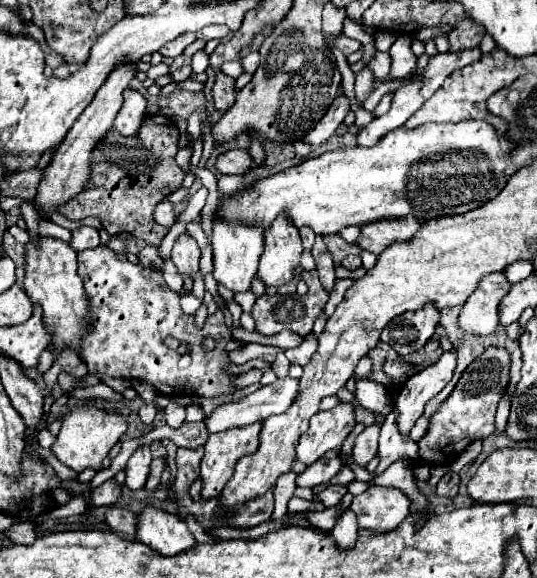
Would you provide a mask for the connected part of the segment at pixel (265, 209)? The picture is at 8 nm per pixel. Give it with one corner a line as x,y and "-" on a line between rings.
465,120
457,124
427,124
409,130
405,126
385,134
375,146
353,146
335,152
325,152
317,158
307,158
297,166
277,172
267,178
255,180
251,186
219,196
215,218
223,218
231,224
259,226
267,230
271,222
285,212
293,226
309,226
315,234
339,234
347,226
365,226
381,218
403,218
413,214
419,220
431,220
441,216
455,216
471,212
491,198
495,198
511,174
521,166
509,162
513,144
495,134
493,126
481,120

